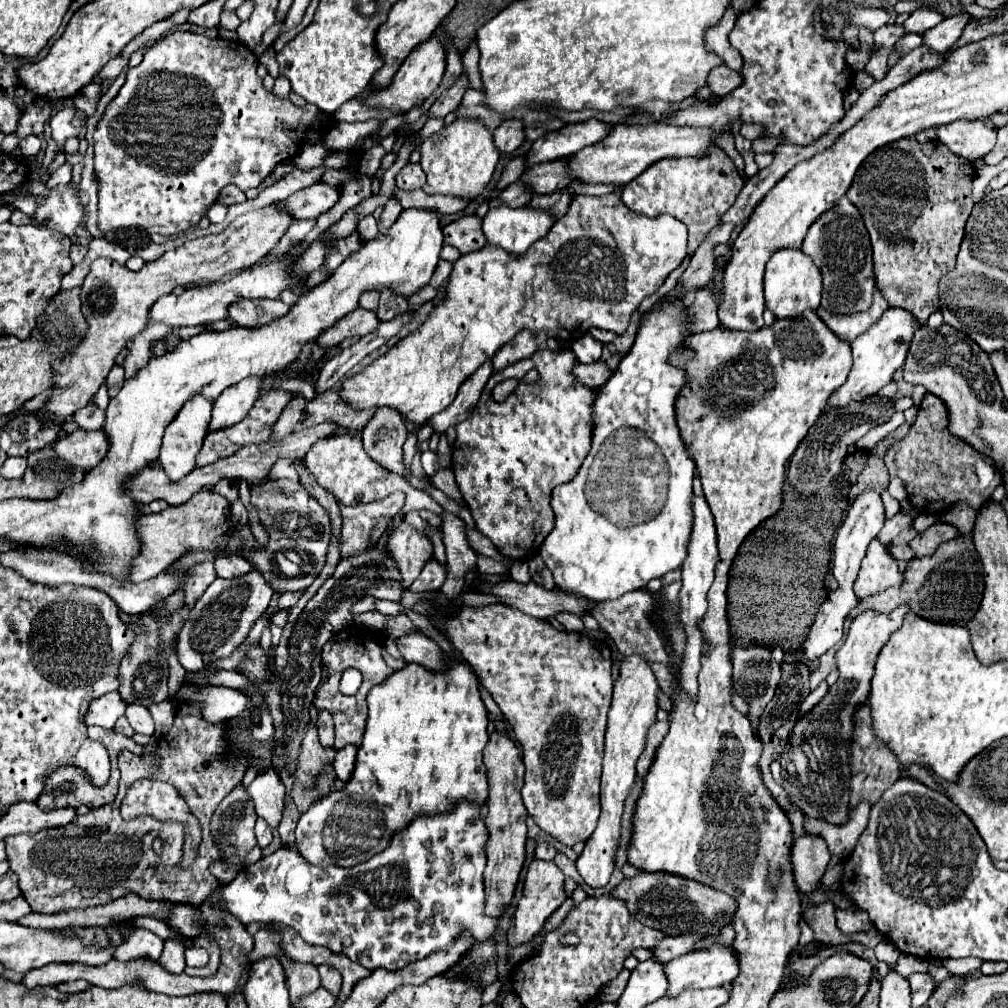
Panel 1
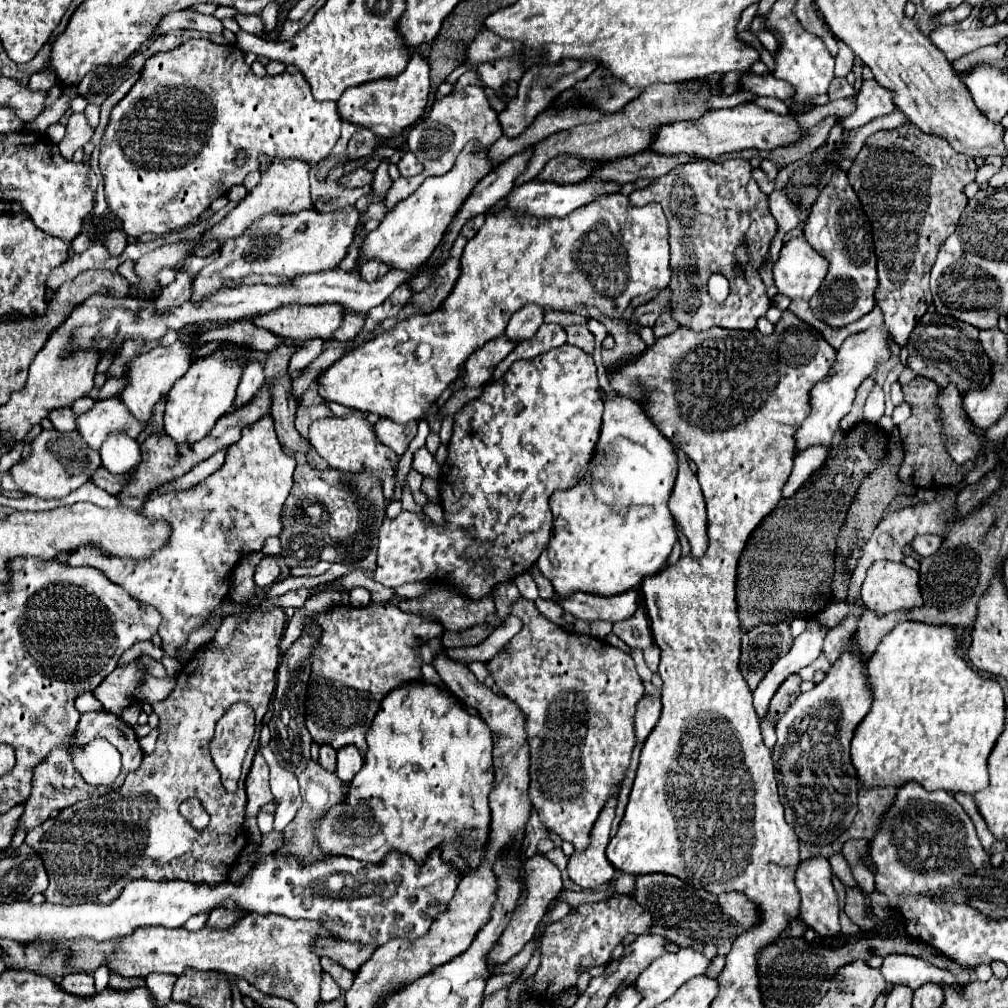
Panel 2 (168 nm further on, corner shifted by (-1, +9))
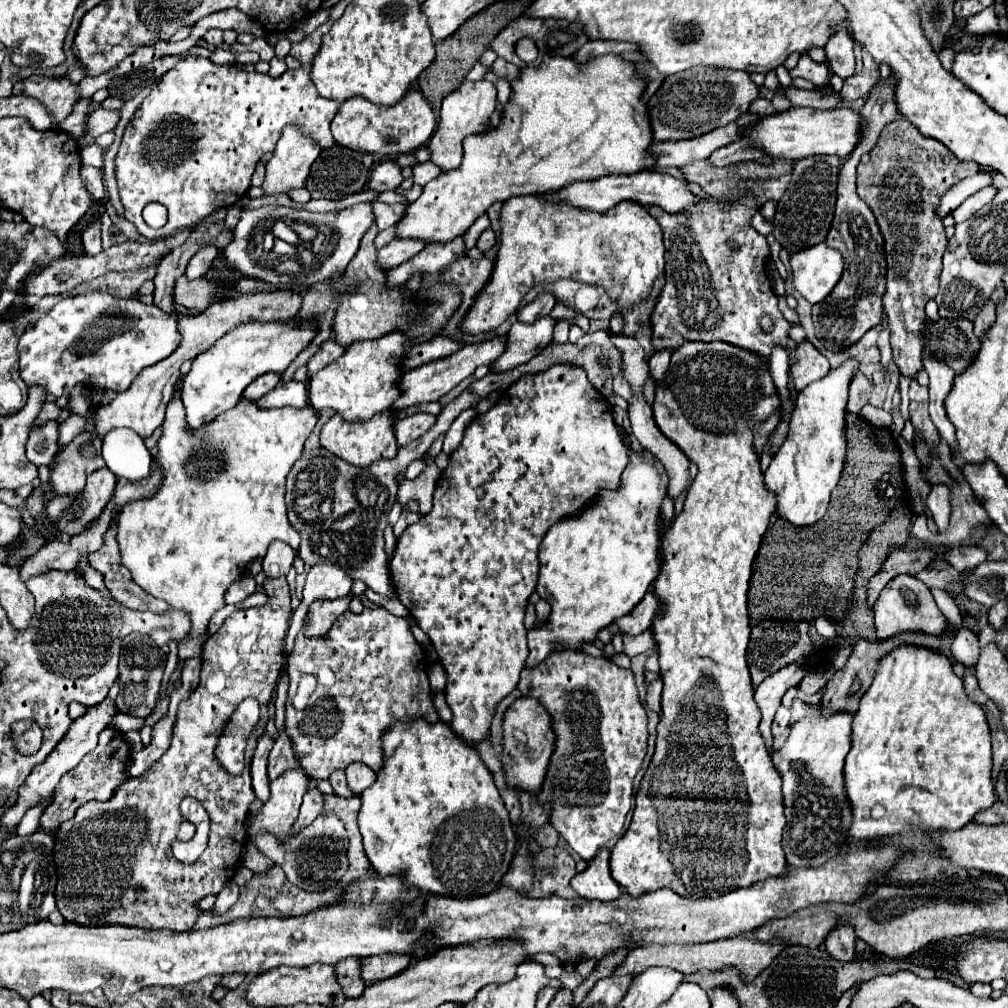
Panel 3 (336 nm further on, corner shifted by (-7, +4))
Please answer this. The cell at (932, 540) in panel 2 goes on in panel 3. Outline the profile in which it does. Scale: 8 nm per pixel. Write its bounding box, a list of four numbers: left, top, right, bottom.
[945,546,985,570]

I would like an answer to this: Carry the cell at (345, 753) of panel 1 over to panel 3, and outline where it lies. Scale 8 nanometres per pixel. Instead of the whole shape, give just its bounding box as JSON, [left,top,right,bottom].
[345,762,377,794]

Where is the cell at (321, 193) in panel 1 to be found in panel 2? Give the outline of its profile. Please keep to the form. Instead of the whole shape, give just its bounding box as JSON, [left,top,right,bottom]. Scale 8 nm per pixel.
[339,167,375,189]

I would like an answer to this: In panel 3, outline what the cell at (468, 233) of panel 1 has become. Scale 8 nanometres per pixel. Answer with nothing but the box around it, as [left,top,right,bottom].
[477,228,495,252]

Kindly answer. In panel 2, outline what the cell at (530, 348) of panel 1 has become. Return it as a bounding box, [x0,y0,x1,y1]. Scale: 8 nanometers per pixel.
[505,303,545,341]

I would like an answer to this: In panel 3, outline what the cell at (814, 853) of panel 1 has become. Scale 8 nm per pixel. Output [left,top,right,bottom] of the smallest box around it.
[825,924,855,962]

